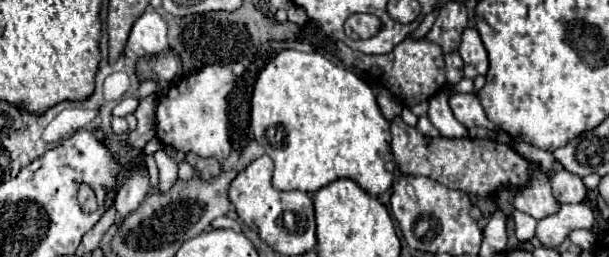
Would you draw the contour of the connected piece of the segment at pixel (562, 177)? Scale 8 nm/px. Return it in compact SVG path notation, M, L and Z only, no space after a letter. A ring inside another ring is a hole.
M561 170L555 174L555 178L551 178L551 188L559 204L579 204L587 198L587 188L583 180L567 170Z

